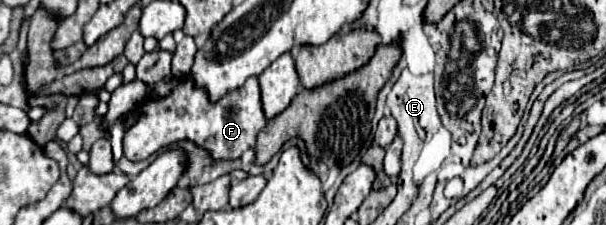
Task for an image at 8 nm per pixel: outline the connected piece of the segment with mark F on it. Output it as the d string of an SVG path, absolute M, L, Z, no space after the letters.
M249 78L245 86L235 92L229 92L217 104L211 104L205 90L197 90L193 82L179 80L179 84L171 90L171 94L163 100L143 102L137 110L137 122L127 130L123 140L123 152L131 162L145 160L155 154L159 148L169 146L179 140L193 140L207 150L215 160L223 158L239 158L245 150L255 146L257 134L265 128L267 118L261 106L259 82L257 78Z

